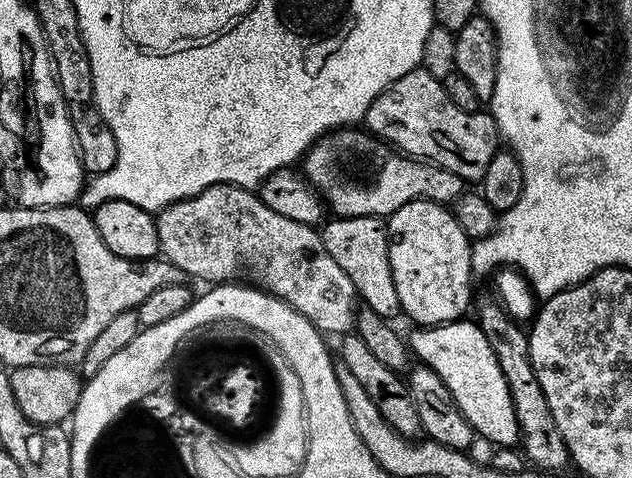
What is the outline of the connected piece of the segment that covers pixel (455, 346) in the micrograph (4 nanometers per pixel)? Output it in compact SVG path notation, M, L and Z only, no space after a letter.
M467 321L419 326L409 334L409 349L422 365L441 376L453 400L457 400L457 408L461 408L480 439L488 438L499 448L514 447L520 441L519 425L501 364L497 364L497 356L478 321Z

